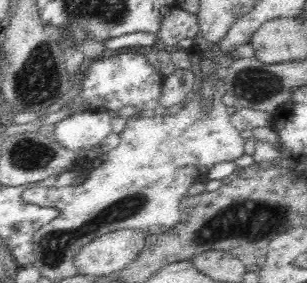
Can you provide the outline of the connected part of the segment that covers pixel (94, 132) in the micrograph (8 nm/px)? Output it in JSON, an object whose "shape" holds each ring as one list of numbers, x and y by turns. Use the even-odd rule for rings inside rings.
{"shape":[[81,111,57,122,51,138,64,148,93,148,111,134,113,114,107,111]]}

